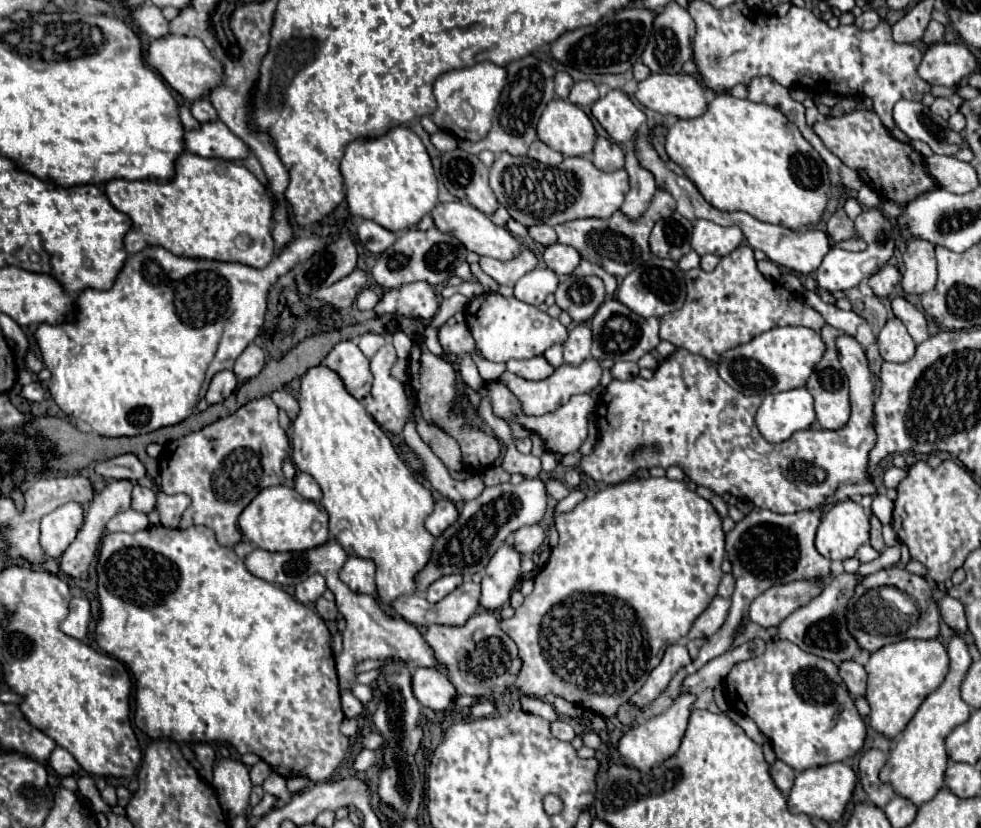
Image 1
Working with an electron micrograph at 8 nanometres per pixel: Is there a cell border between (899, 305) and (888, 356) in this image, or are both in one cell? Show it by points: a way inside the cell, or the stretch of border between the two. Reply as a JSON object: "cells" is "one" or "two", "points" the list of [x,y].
{"cells":"two","points":[[895,317],[899,318],[907,327],[916,345]]}

